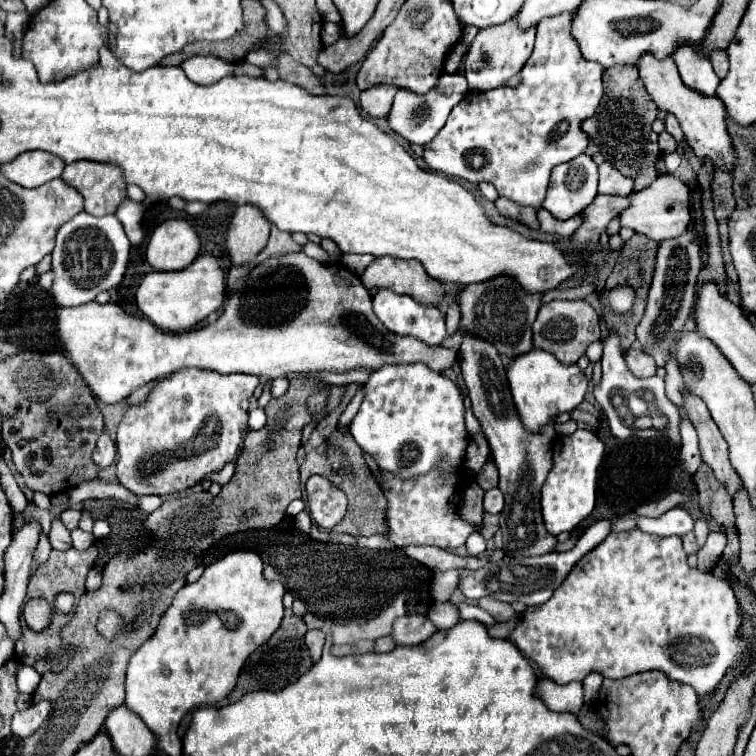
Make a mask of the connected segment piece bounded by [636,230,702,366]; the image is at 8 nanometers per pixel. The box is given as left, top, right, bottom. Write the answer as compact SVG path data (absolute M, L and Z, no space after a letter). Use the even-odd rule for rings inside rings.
M686 230L678 238L660 242L658 258L656 258L656 272L654 272L654 280L648 292L648 306L642 316L642 322L636 328L636 336L644 352L650 354L658 366L664 366L666 352L670 350L672 342L676 340L676 334L682 330L686 318L690 316L690 308L694 304L696 278L698 278L700 268L702 268L700 248L690 230Z

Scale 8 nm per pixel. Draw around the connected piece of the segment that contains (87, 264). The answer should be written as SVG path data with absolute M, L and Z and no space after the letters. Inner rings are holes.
M80 212L70 222L66 222L56 234L56 248L52 250L52 270L54 270L56 278L54 278L54 284L50 288L54 302L58 306L78 306L78 304L92 302L98 292L110 290L122 282L128 258L130 258L130 240L128 240L122 224L116 220L114 214L96 218L88 212Z

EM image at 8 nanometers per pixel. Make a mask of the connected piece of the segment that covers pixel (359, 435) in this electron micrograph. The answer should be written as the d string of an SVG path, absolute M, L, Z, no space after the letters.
M386 364L384 368L372 372L364 386L366 394L350 424L350 434L382 472L392 472L392 476L400 476L404 480L416 480L416 476L424 476L432 470L438 470L440 474L458 474L464 470L470 434L464 424L462 394L448 376L442 372L432 372L426 364Z

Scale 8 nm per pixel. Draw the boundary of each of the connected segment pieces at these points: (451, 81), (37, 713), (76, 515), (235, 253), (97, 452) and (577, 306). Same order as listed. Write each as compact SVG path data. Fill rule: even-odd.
M442 72L442 76L438 78L438 84L424 96L420 96L416 92L408 92L406 88L400 88L386 120L388 120L390 128L396 134L400 134L404 140L408 140L410 144L426 146L446 124L452 108L466 96L466 92L468 92L468 84L466 84L466 78L462 72L456 72L456 74Z
M40 700L32 704L28 710L16 712L12 718L12 734L20 738L32 736L32 732L36 732L36 728L40 728L40 724L48 718L50 710L52 710L52 704L48 704L48 700Z
M68 508L68 510L64 510L64 512L60 514L60 522L62 522L68 530L78 528L78 520L80 520L80 512L78 512L78 510Z
M248 204L238 206L226 236L226 246L232 264L250 262L266 246L268 236L270 236L270 224L268 220L264 220L264 214Z
M104 430L102 436L98 438L98 444L96 444L96 448L94 448L92 458L94 458L94 462L96 462L98 466L110 466L110 464L114 462L114 458L116 458L116 442L114 442L114 438L110 436L108 430Z
M552 300L540 306L538 318L532 324L534 332L534 348L548 350L562 364L576 364L576 360L586 352L586 348L600 340L600 316L598 312L584 300Z

